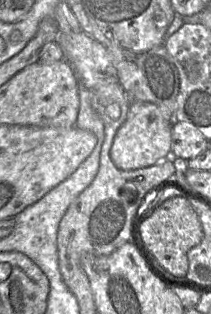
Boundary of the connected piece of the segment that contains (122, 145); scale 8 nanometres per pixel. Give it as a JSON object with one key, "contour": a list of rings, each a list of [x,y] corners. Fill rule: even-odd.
{"contour":[[[134,102],[130,105],[126,120],[117,130],[110,156],[116,167],[134,170],[155,165],[172,154],[173,122],[165,118],[161,109],[150,102]]]}

